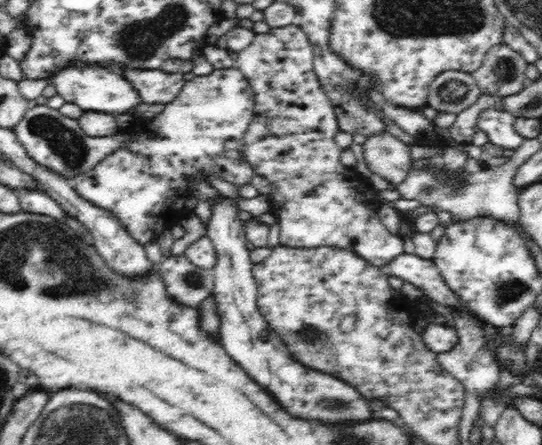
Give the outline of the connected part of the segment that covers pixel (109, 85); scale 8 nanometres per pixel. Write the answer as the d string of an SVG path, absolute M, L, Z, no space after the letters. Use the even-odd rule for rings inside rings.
M69 64L63 66L56 72L51 74L49 78L52 80L56 92L70 104L80 106L82 110L94 110L94 112L124 112L130 106L140 104L140 98L136 94L136 90L130 86L128 80L124 80L118 74L112 74L104 68L98 66L90 66L90 64Z

